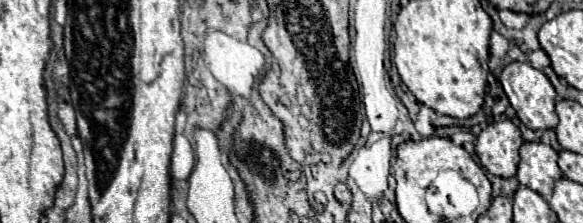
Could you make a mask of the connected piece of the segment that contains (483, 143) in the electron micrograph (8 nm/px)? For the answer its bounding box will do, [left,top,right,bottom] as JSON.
[476,120,522,178]

